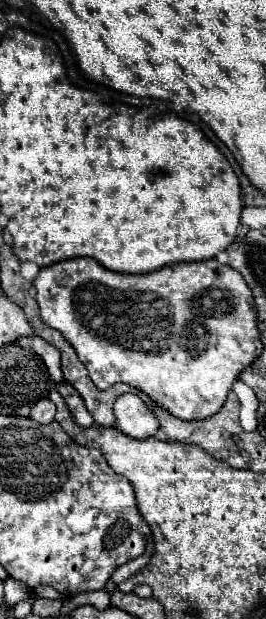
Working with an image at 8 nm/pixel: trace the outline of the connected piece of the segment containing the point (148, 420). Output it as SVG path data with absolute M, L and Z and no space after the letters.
M123 393L115 401L113 409L117 417L117 427L133 439L149 439L159 431L155 413L135 393Z

